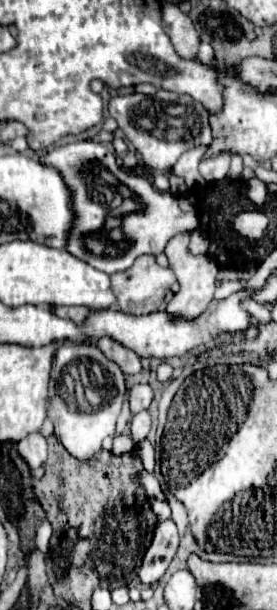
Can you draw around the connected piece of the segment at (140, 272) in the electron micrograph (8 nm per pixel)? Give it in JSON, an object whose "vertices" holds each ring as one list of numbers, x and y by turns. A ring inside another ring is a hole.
{"vertices":[[141,255,135,259,129,271,121,271,111,277,111,291,117,297,117,305,123,313,149,315,149,313,159,311,159,307,163,305,163,297,173,283,175,283,175,275,171,269,157,265,155,255]]}

